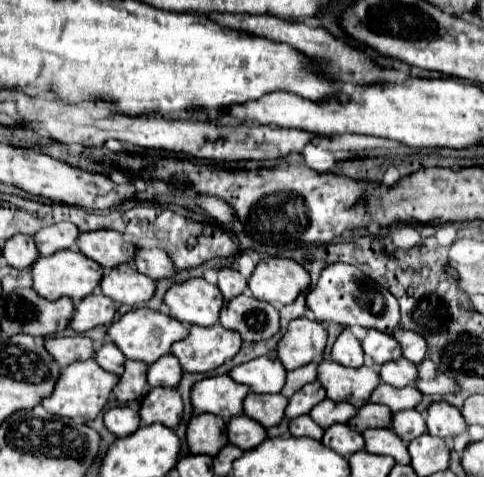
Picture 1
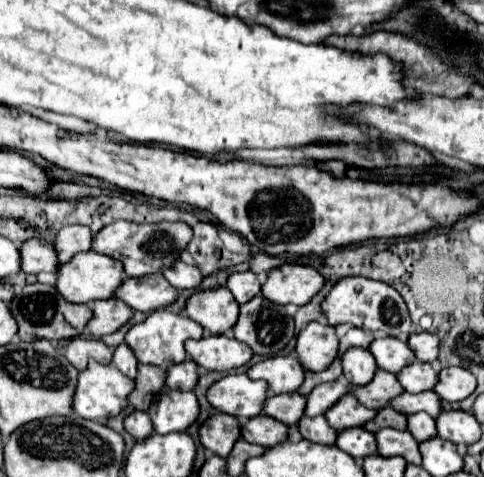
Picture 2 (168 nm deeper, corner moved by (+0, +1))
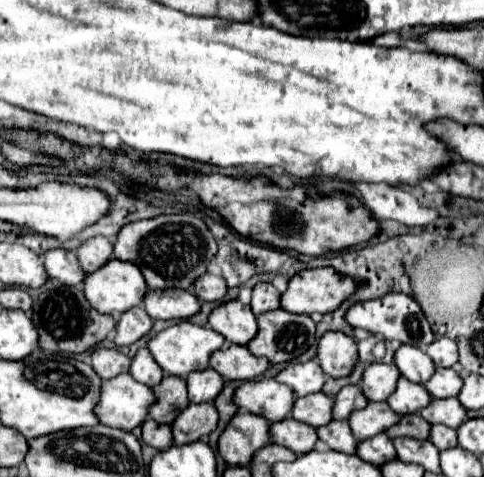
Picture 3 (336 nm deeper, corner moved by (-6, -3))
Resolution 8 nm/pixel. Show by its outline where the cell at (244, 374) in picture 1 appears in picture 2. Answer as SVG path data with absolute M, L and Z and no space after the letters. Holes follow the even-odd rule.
M274 356L248 370L254 380L266 380L272 394L296 392L304 382L306 370L294 356Z

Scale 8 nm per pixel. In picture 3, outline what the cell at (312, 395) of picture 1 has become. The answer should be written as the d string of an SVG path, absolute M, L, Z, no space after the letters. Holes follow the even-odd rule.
M344 386L336 396L334 396L334 406L332 406L332 418L336 420L346 420L352 410L360 410L368 404L366 396L362 394L360 386Z

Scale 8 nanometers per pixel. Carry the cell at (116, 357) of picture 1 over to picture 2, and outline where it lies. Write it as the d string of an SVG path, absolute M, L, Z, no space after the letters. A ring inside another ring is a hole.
M120 344L114 350L114 362L112 362L122 374L126 374L128 378L136 378L138 376L138 358L134 356L132 348L128 348L128 344Z

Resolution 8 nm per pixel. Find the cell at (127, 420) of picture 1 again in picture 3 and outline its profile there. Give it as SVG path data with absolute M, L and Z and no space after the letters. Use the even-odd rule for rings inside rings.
M146 418L144 424L142 424L142 440L156 450L166 450L174 442L170 426L168 424L158 424L152 418Z

